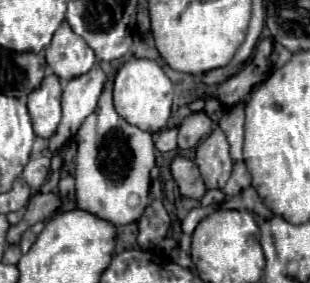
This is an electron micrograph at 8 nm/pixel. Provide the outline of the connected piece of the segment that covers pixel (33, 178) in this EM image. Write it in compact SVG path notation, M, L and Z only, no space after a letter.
M38 156L26 164L22 178L32 190L40 190L42 184L48 180L48 172L50 172L50 158Z

